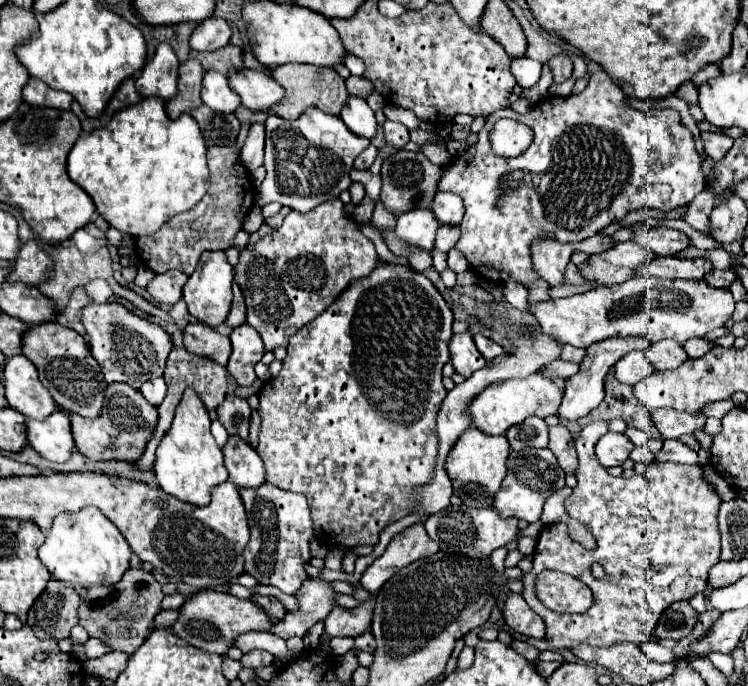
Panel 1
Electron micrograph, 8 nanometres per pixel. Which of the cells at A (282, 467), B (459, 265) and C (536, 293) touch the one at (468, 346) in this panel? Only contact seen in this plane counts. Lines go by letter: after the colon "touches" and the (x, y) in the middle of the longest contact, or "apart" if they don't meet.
A: touches (448, 348)
B: apart
C: apart

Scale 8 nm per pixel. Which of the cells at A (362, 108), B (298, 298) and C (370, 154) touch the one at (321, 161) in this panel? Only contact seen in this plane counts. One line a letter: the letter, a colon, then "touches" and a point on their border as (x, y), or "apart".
A: touches (351, 130)
B: touches (314, 207)
C: touches (359, 154)

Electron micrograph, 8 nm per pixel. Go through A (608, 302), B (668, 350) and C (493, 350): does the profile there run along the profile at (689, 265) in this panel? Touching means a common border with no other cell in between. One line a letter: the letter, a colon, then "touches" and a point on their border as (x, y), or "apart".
A: touches (668, 278)
B: apart
C: apart

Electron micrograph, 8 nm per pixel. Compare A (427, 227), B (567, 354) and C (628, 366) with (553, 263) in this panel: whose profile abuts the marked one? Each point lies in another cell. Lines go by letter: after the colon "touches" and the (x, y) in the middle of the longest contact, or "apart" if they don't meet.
A: apart
B: apart
C: apart

